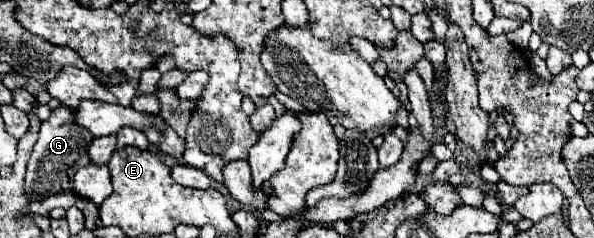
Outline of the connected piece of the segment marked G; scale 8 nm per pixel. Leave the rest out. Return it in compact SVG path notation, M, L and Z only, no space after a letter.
M60 104L52 116L48 120L42 122L40 132L38 132L38 142L34 144L30 162L28 162L28 170L26 170L26 196L30 196L30 200L44 200L48 196L54 196L60 192L60 184L64 174L68 172L68 168L88 152L90 142L94 140L92 132L88 132L84 126L76 124L76 108L64 106Z

